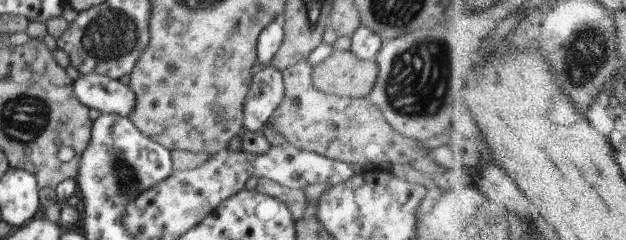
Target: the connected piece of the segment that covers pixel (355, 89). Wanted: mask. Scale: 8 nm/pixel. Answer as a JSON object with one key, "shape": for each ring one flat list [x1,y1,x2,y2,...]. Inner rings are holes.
{"shape":[[333,50,330,56,313,66,312,86,324,94,364,98,372,92,379,73,374,62,358,58,351,50]]}

